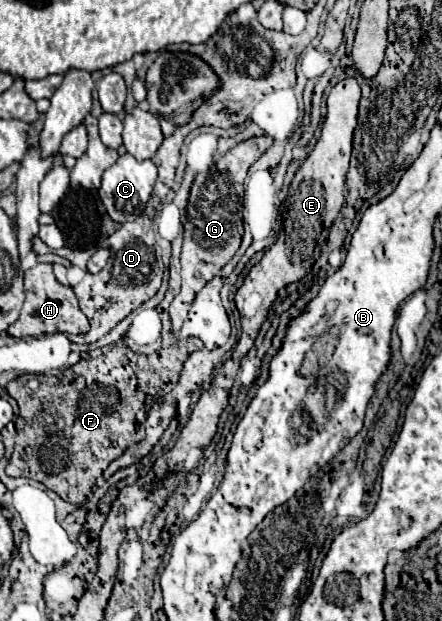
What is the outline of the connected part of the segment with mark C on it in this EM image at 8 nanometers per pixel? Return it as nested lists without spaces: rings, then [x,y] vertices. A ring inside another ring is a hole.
[[[131,154],[119,156],[119,160],[103,172],[103,180],[101,180],[101,188],[99,188],[99,198],[101,198],[107,214],[115,222],[135,220],[143,212],[143,208],[151,196],[155,178],[157,178],[157,168],[151,160],[137,162]]]

